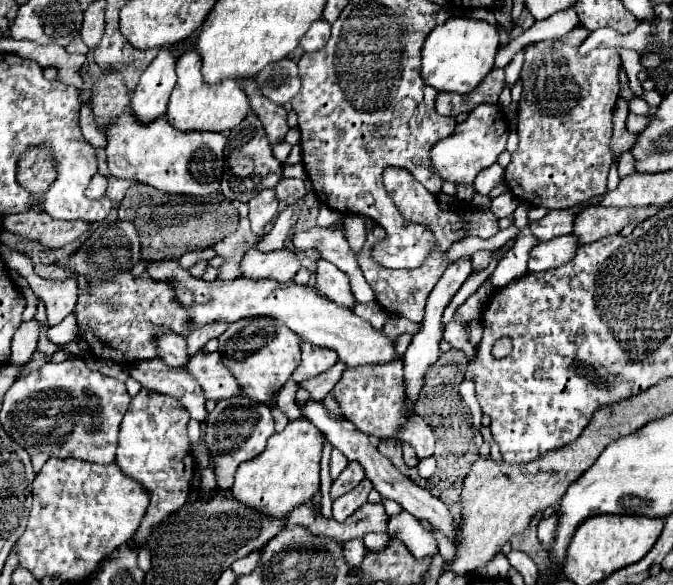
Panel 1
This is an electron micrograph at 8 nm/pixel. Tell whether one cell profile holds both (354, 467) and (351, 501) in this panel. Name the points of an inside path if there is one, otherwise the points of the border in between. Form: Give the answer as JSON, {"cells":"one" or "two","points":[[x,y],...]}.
{"cells":"two","points":[[333,501],[356,488],[362,480],[366,479]]}

